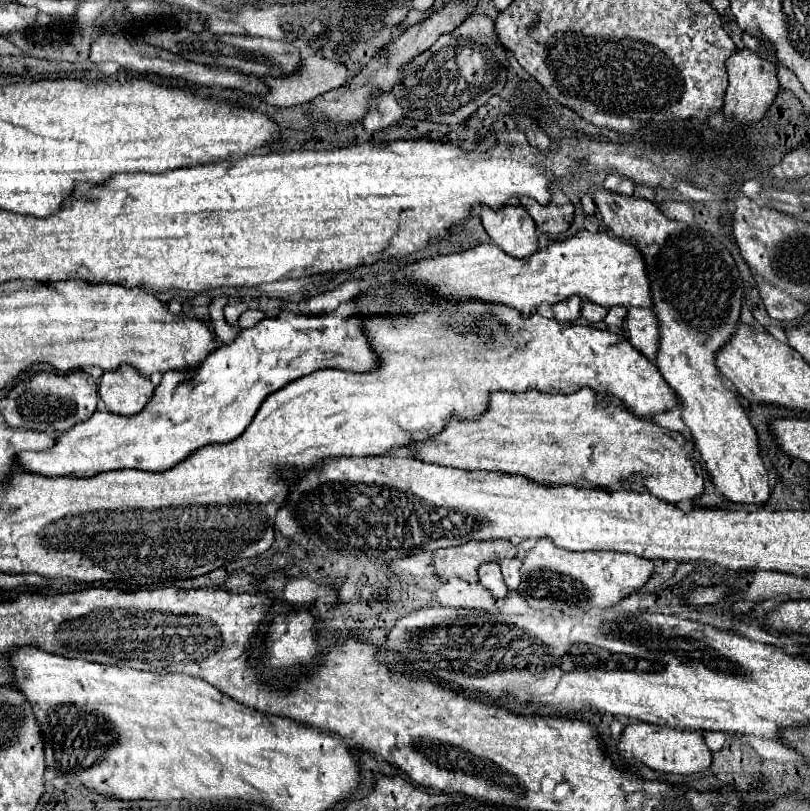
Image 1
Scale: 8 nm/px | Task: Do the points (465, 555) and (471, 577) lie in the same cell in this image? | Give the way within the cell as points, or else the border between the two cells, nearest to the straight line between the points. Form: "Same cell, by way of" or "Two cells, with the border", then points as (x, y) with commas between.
Same cell, by way of (468, 566)

